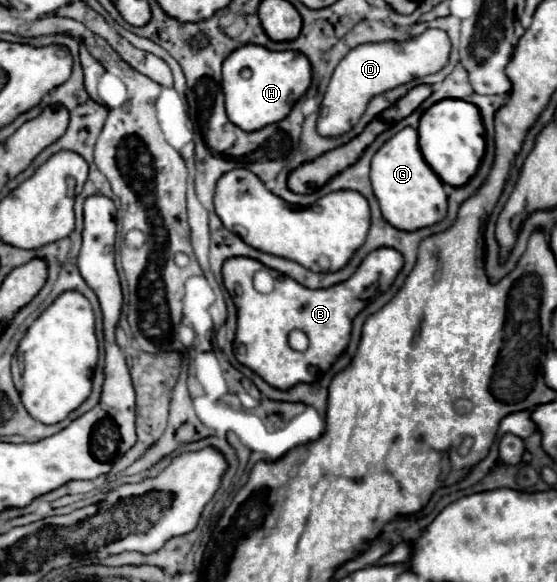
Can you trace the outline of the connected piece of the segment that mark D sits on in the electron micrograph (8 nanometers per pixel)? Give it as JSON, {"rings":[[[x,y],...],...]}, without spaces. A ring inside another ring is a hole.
{"rings":[[[425,29],[421,35],[407,41],[383,41],[375,45],[357,45],[339,61],[335,67],[329,87],[325,91],[321,113],[317,119],[317,131],[323,137],[337,137],[347,133],[365,113],[367,103],[389,89],[395,89],[403,83],[409,83],[417,77],[437,73],[447,65],[451,51],[451,41],[441,29]]]}

